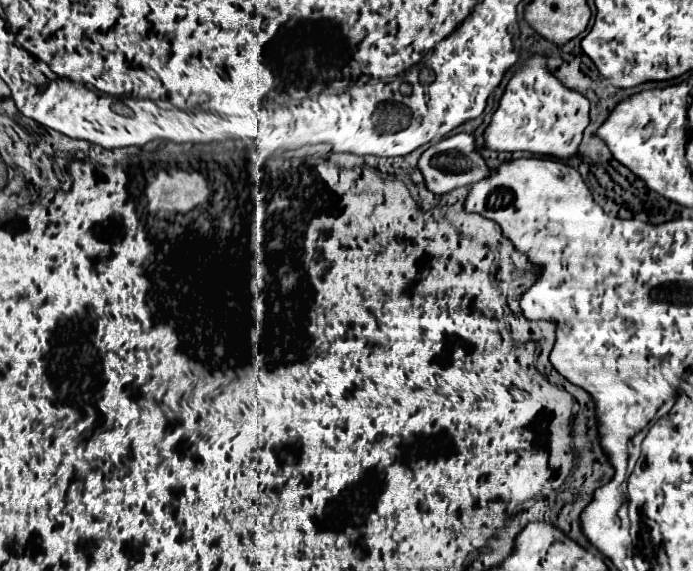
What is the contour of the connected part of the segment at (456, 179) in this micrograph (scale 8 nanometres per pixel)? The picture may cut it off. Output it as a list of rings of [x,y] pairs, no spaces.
[[[468,133],[450,135],[450,137],[444,137],[442,141],[430,145],[422,153],[422,157],[418,161],[418,169],[420,169],[420,173],[422,173],[424,181],[426,181],[426,187],[436,195],[444,195],[444,193],[448,193],[452,189],[472,185],[472,183],[484,179],[490,173],[484,159],[480,157],[480,153],[474,147],[474,137],[468,135]]]

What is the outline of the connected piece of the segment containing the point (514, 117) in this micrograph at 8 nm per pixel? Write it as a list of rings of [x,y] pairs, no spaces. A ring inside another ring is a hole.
[[[530,55],[510,79],[492,123],[484,131],[484,145],[492,151],[528,151],[570,159],[580,147],[584,129],[590,123],[590,101],[568,89],[556,75],[550,73],[544,55]]]

